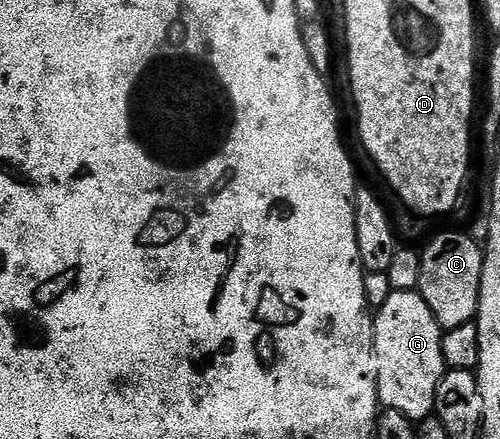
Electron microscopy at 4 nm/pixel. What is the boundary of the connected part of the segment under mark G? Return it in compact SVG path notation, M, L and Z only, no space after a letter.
M395 291L376 310L374 352L378 355L378 402L412 421L425 420L434 411L434 395L444 375L442 327L436 322L428 302L415 291Z

